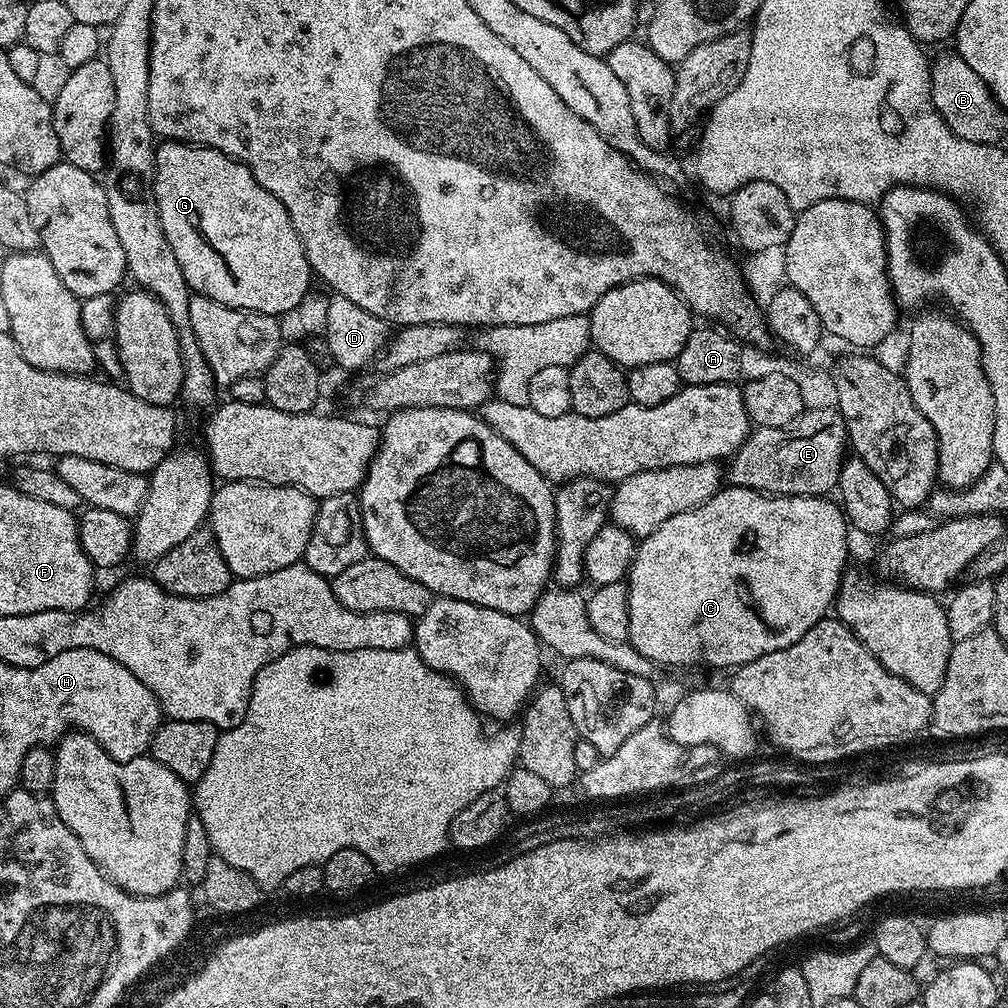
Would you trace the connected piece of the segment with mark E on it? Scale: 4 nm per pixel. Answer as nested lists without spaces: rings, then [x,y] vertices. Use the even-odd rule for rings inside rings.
[[[832,406],[809,407],[784,426],[753,427],[742,446],[730,457],[730,463],[727,465],[729,468],[726,468],[726,480],[729,485],[766,492],[770,496],[828,496],[838,482],[838,474],[840,467],[844,465],[848,447],[848,431],[839,411]]]

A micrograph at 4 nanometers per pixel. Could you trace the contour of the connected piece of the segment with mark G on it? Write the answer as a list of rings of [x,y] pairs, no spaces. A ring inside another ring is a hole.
[[[170,140],[161,143],[155,149],[156,163],[154,165],[154,187],[156,190],[156,205],[160,215],[160,225],[166,234],[166,242],[170,242],[170,250],[174,250],[174,258],[178,258],[178,266],[182,266],[182,274],[186,278],[189,289],[195,295],[214,298],[214,302],[222,302],[231,308],[241,308],[247,312],[261,312],[267,316],[283,317],[283,312],[295,313],[298,302],[302,302],[304,295],[313,287],[314,273],[312,267],[308,265],[308,259],[304,253],[302,242],[290,222],[290,214],[286,214],[286,206],[270,194],[254,178],[254,174],[248,165],[241,160],[234,159],[233,156],[222,154],[213,148],[202,148],[195,144],[181,144],[179,140]]]

